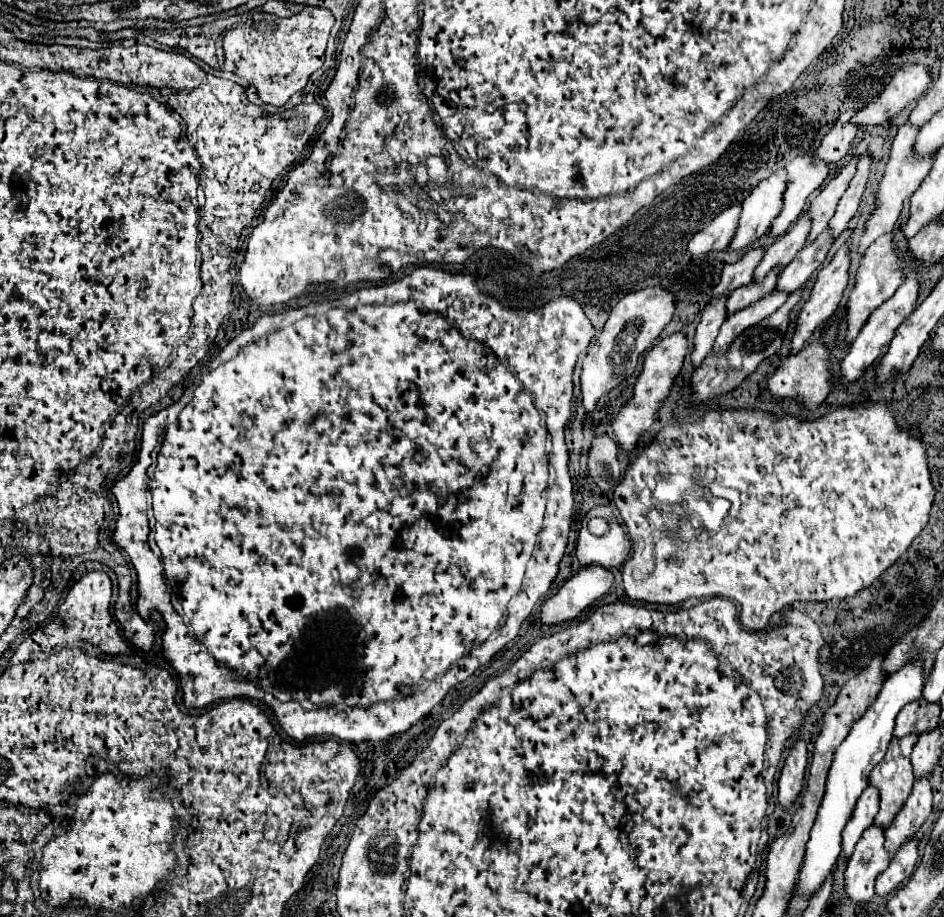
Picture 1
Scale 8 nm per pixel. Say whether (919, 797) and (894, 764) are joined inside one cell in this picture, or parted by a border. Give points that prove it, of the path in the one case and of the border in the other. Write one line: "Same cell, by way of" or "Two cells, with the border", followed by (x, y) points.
Two cells, with the border (885, 830), (894, 820), (894, 815), (902, 808), (908, 795), (910, 795), (911, 786), (914, 784), (915, 778)

